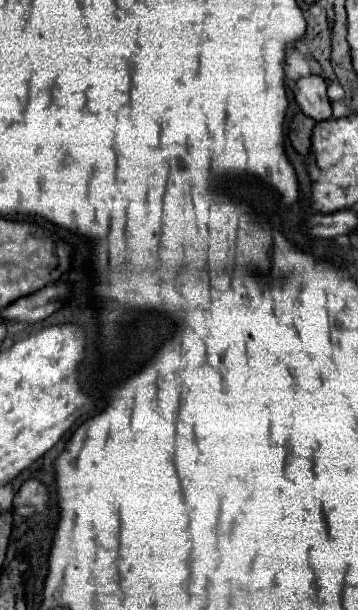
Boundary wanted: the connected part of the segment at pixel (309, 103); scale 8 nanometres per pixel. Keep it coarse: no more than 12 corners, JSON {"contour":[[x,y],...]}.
{"contour":[[297,80],[295,100],[317,122],[333,118],[327,84]]}

